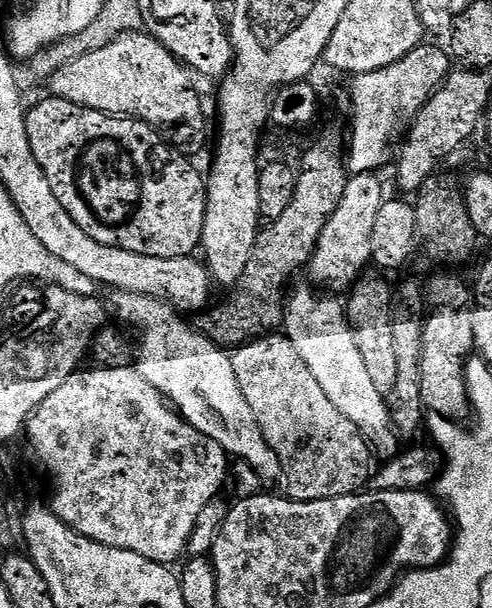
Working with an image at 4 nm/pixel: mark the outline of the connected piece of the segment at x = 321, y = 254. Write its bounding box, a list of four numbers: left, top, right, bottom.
[309,175,385,289]

